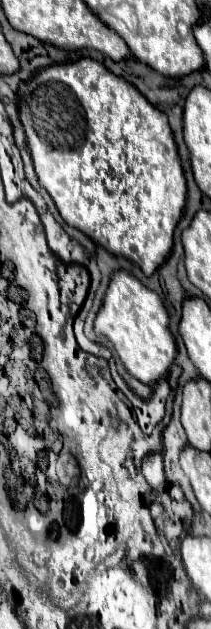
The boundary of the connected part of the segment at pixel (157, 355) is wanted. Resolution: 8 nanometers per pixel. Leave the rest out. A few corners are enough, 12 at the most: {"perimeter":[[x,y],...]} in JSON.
{"perimeter":[[111,276],[95,330],[147,386],[177,356],[161,298]]}

